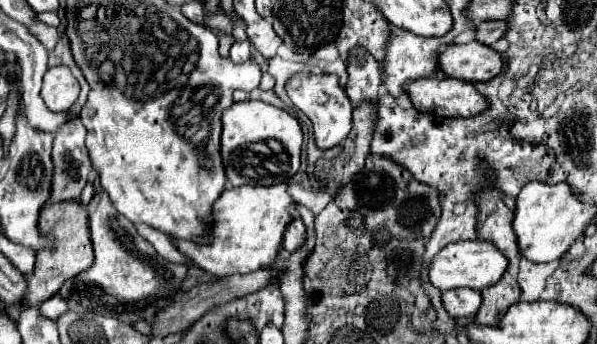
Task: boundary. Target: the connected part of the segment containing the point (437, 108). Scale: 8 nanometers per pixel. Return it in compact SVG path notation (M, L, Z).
M420 79L408 83L408 95L422 113L438 117L472 117L488 109L488 99L462 79Z

